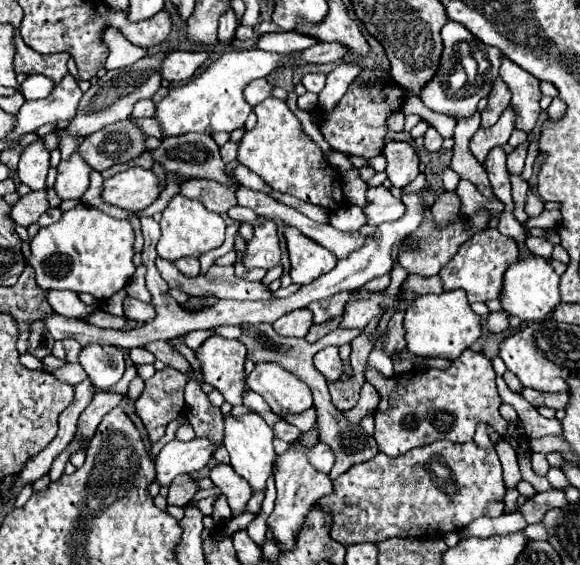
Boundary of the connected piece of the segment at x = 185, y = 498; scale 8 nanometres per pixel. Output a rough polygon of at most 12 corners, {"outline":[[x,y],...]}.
{"outline":[[192,475],[172,481],[168,505],[186,507],[198,491]]}

